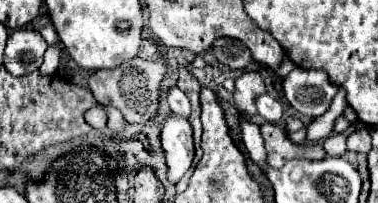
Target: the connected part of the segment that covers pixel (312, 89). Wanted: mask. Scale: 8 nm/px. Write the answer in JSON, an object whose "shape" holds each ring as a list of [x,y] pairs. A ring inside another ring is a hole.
{"shape":[[[295,67],[281,81],[281,87],[287,101],[301,115],[307,115],[307,117],[323,115],[337,93],[337,87],[333,87],[325,71],[315,71],[315,69],[305,71],[299,67]]]}

